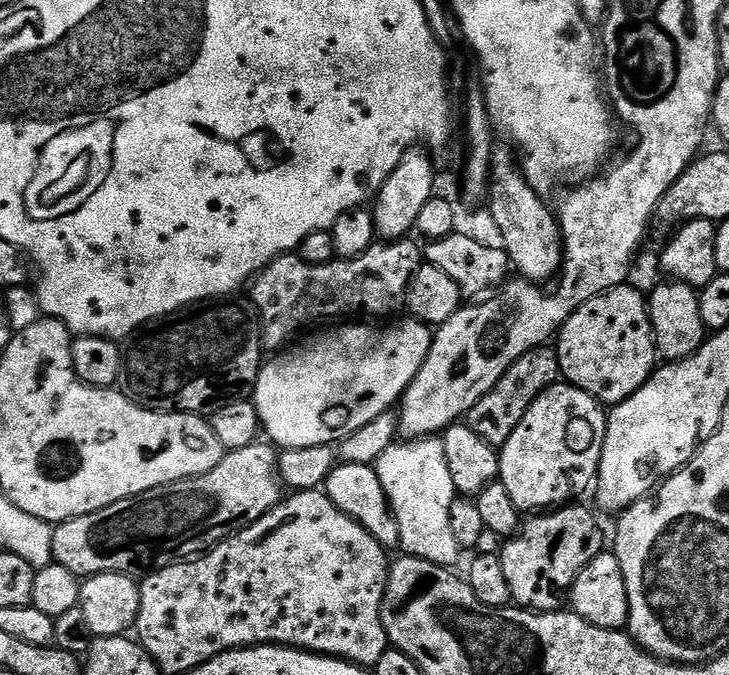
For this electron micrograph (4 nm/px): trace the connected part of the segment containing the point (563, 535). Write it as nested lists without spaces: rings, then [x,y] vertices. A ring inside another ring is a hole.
[[[560,506],[543,514],[533,515],[520,525],[519,532],[507,541],[498,555],[502,562],[502,571],[506,574],[506,582],[510,582],[510,594],[519,607],[530,612],[558,612],[565,607],[572,591],[572,583],[578,578],[580,571],[598,555],[605,551],[604,532],[596,521],[597,513],[591,507],[572,508],[576,506]]]

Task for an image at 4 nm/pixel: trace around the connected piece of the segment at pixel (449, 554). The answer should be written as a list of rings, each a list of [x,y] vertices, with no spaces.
[[[425,436],[422,440],[397,442],[382,453],[374,465],[378,474],[378,482],[382,482],[382,490],[392,509],[395,535],[400,535],[400,552],[422,558],[426,562],[434,562],[439,568],[451,569],[462,556],[462,549],[456,545],[454,530],[450,530],[450,506],[458,499],[454,486],[454,478],[450,478],[450,466],[446,462],[446,450],[443,439],[436,436]]]

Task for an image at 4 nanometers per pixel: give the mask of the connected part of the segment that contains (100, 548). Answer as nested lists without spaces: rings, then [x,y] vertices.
[[[257,442],[242,450],[225,452],[220,464],[204,476],[158,486],[154,490],[133,496],[130,500],[114,502],[94,514],[82,514],[55,525],[52,530],[52,558],[55,563],[66,566],[70,574],[81,578],[107,572],[143,578],[160,568],[169,568],[172,564],[187,562],[209,552],[243,528],[258,522],[258,518],[265,516],[281,499],[277,449],[271,443]]]

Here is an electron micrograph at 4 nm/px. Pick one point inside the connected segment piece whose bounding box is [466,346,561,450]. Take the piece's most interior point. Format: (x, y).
(496, 415)

